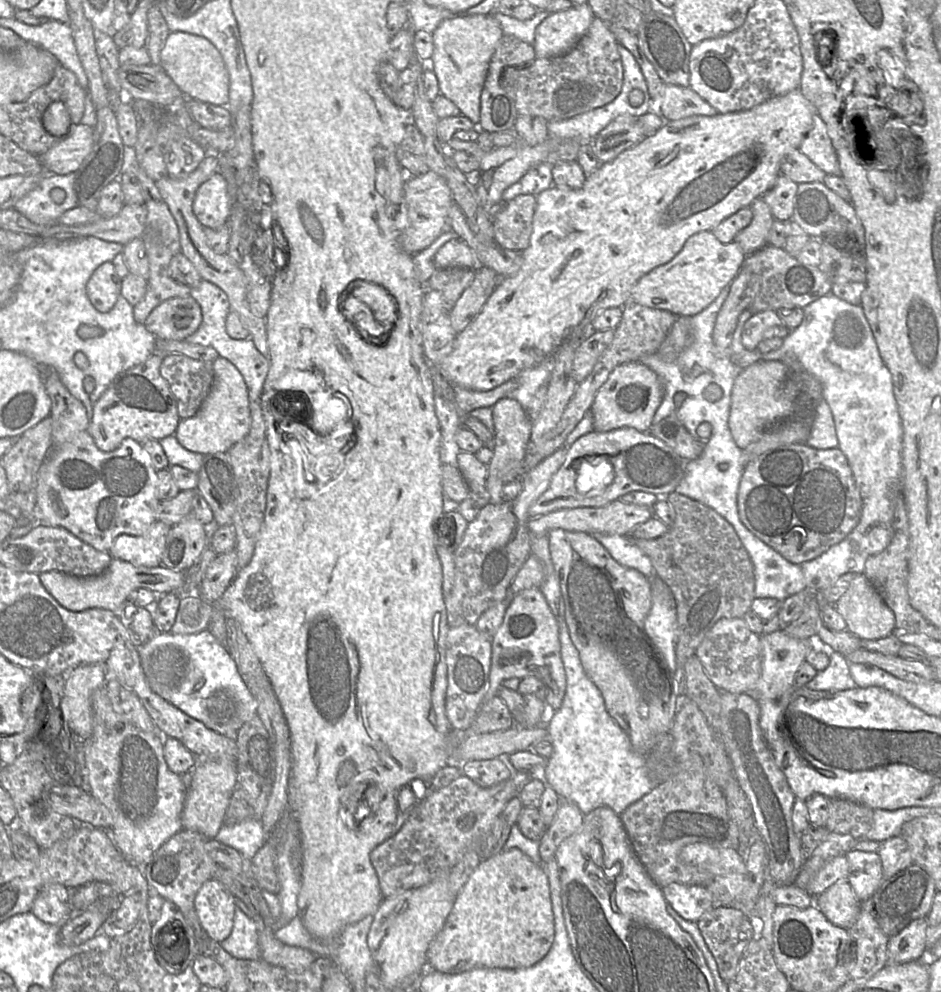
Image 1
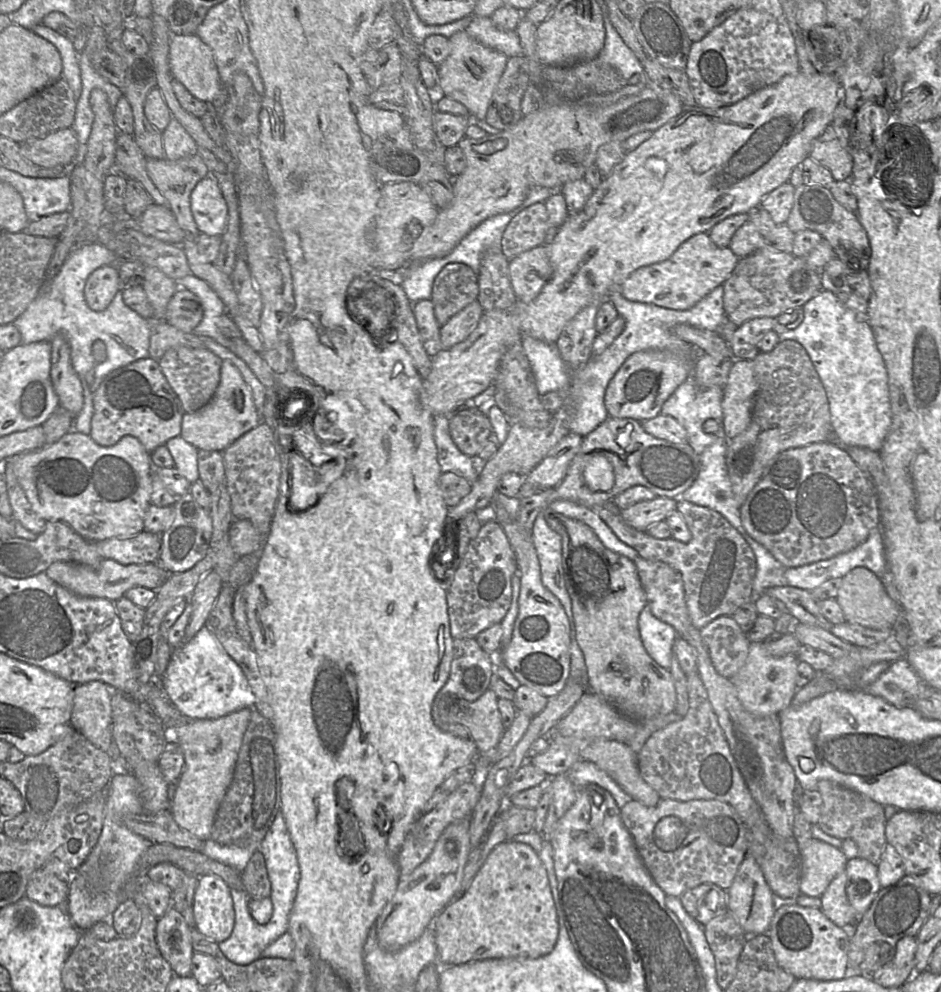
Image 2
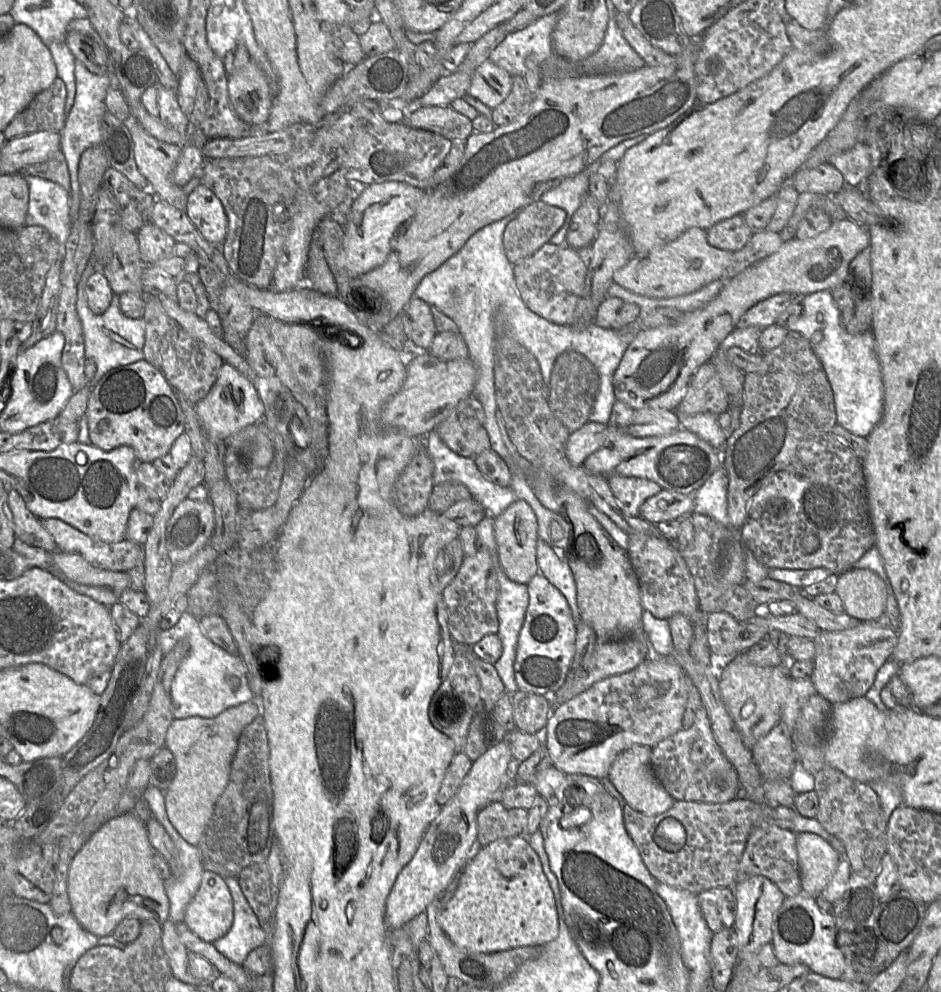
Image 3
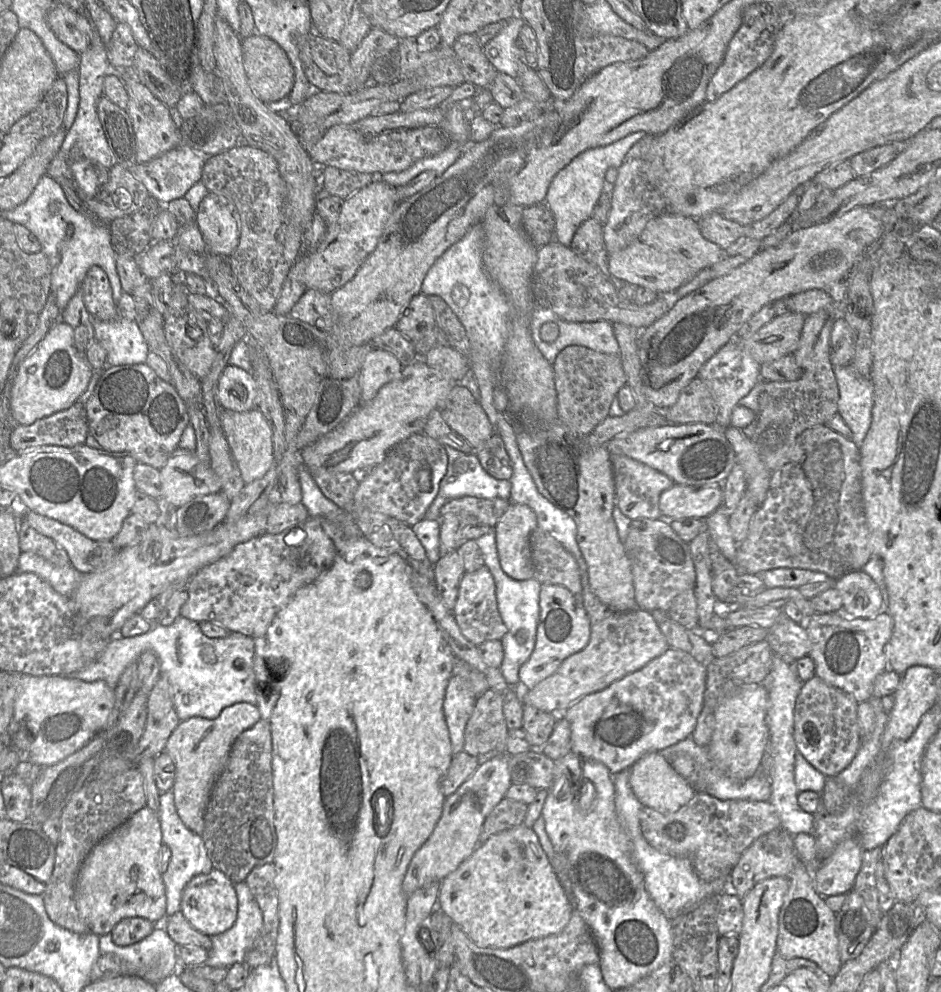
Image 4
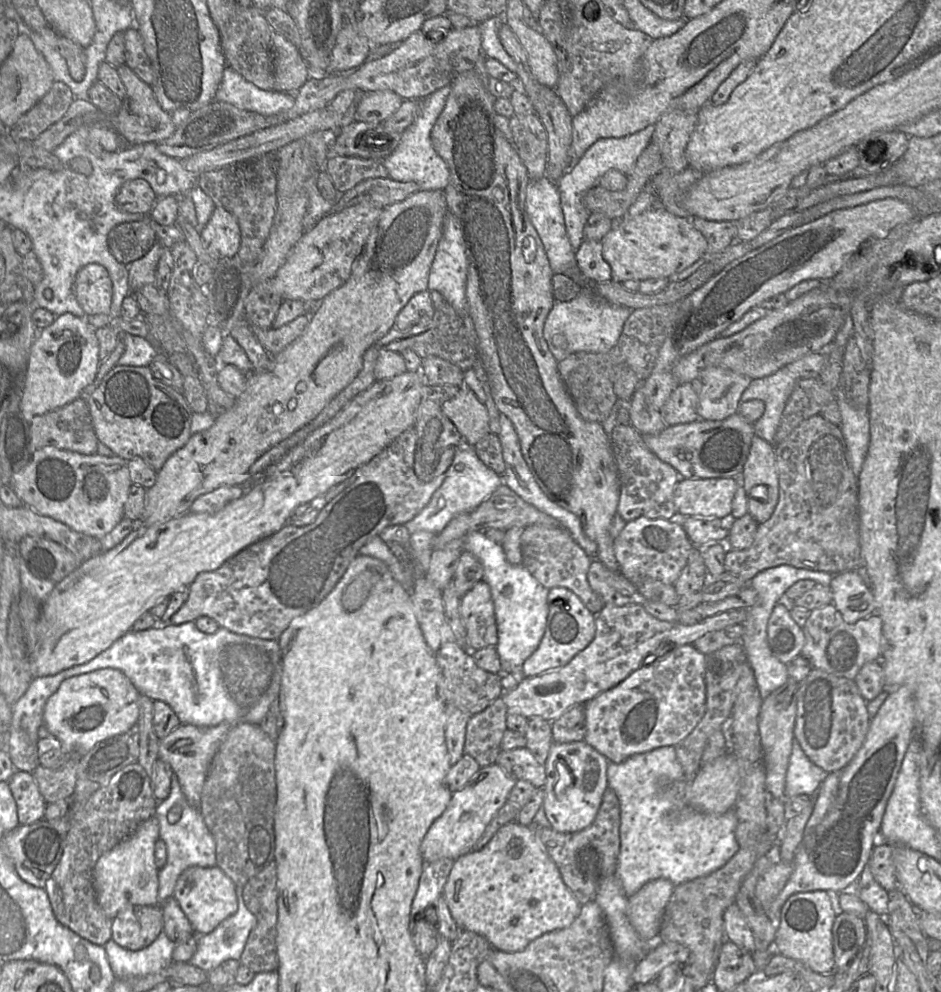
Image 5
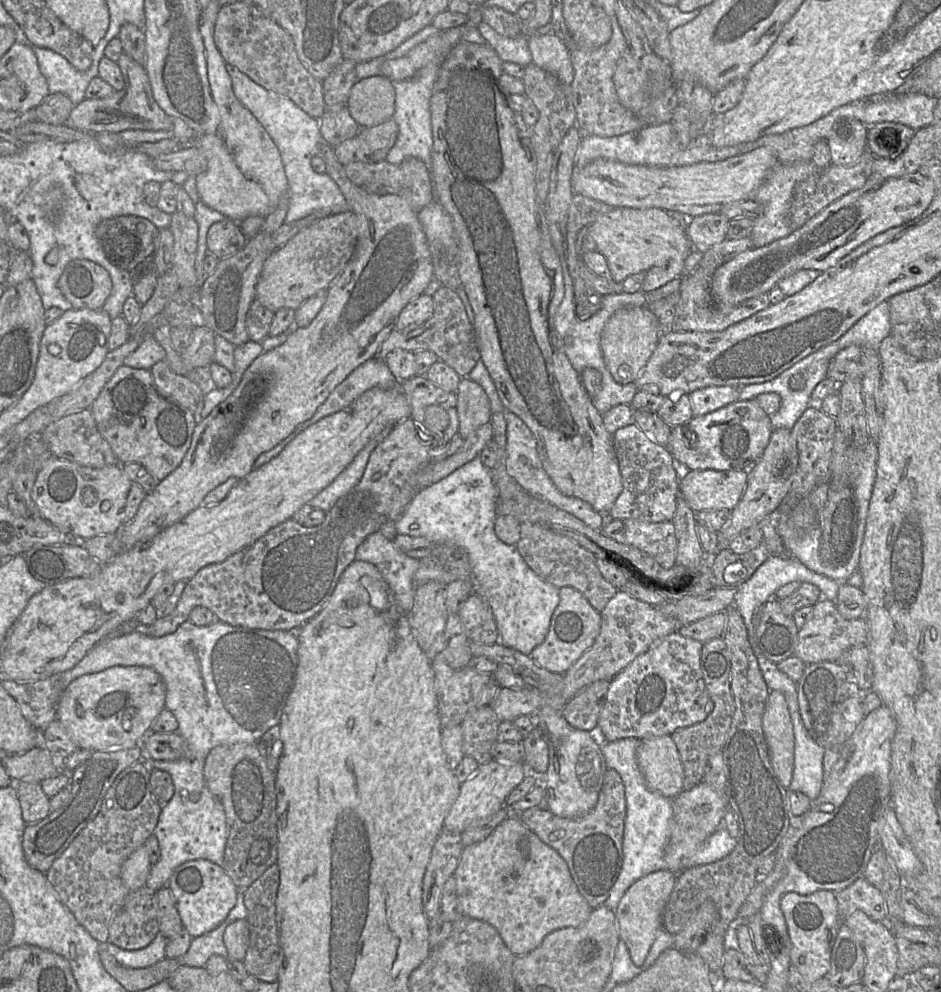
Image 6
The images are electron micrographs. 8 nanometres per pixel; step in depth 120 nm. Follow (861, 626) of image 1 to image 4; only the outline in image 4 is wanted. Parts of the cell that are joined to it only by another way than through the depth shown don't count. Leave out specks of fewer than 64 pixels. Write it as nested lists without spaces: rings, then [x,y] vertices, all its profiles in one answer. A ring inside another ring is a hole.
[[[862,570],[848,572],[835,580],[834,587],[842,597],[842,613],[851,618],[872,618],[883,610],[879,586]]]

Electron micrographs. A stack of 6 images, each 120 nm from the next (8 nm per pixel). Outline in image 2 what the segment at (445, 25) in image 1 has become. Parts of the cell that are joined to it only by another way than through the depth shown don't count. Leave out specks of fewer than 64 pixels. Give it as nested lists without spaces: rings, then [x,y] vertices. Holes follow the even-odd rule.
[[[467,31],[449,37],[450,51],[438,66],[438,92],[465,105],[470,115],[477,120],[486,117],[493,92],[505,70],[508,57],[497,50],[486,47],[473,39]]]

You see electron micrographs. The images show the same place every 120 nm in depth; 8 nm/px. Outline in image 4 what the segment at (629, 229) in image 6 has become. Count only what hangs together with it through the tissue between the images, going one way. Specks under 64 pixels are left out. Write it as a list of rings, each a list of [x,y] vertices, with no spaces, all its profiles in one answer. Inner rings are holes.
[[[663,212],[648,221],[641,234],[627,247],[608,255],[610,278],[644,287],[657,294],[666,294],[680,288],[694,278],[701,270],[719,262],[725,251],[701,234],[695,218]]]

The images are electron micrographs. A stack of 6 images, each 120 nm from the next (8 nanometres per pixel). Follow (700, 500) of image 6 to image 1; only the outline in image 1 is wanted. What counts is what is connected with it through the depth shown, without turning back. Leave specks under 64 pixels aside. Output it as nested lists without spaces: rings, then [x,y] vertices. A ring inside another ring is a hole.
[[[615,500],[603,507],[580,507],[573,509],[560,509],[549,514],[531,518],[528,520],[528,530],[530,535],[540,536],[549,534],[553,529],[563,529],[567,531],[585,532],[588,534],[605,533],[628,536],[632,529],[654,517],[653,507],[626,504]]]

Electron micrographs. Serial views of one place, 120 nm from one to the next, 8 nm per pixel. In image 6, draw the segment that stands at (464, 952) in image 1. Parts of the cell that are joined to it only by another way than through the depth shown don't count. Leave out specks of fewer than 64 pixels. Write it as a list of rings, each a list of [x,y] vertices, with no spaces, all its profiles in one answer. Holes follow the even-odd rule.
[[[513,814],[503,820],[486,839],[464,847],[453,875],[463,916],[492,925],[515,956],[531,952],[554,930],[582,925],[593,909],[579,892],[561,855]]]

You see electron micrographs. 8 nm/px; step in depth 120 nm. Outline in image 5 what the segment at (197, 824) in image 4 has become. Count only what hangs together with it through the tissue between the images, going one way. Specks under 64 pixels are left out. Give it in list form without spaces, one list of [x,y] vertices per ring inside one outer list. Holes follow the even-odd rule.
[[[222,722],[215,726],[200,727],[192,724],[180,724],[159,741],[158,755],[177,775],[181,790],[187,802],[200,810],[201,792],[213,757],[224,738],[235,724]]]

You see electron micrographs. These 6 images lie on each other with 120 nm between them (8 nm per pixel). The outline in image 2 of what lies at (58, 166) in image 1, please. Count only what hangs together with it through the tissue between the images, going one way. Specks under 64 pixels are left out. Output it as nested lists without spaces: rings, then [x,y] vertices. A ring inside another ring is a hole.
[[[72,128],[60,129],[18,144],[24,158],[44,168],[68,166],[74,162],[78,151],[78,140]]]

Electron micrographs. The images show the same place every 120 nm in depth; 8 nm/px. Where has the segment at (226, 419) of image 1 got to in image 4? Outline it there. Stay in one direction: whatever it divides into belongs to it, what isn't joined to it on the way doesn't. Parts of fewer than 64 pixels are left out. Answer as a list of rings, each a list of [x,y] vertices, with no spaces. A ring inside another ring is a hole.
[[[229,364],[219,378],[217,398],[223,409],[244,412],[255,408],[258,390],[253,374]]]

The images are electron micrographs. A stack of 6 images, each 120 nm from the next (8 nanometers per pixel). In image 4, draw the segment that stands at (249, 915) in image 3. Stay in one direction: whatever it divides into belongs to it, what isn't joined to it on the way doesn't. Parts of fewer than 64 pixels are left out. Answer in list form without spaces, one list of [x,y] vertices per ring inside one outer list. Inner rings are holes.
[[[245,882],[234,883],[238,899],[237,918],[227,931],[212,936],[212,948],[202,965],[229,968],[244,963],[247,950],[259,935],[263,925],[262,913]]]

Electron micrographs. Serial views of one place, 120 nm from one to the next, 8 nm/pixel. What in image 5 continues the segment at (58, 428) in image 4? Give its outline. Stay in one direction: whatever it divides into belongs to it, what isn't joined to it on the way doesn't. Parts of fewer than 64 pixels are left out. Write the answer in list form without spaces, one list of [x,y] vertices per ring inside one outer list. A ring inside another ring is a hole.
[[[78,398],[65,407],[35,417],[30,422],[30,453],[44,448],[55,447],[82,455],[97,454],[99,440],[95,434],[88,402]]]

